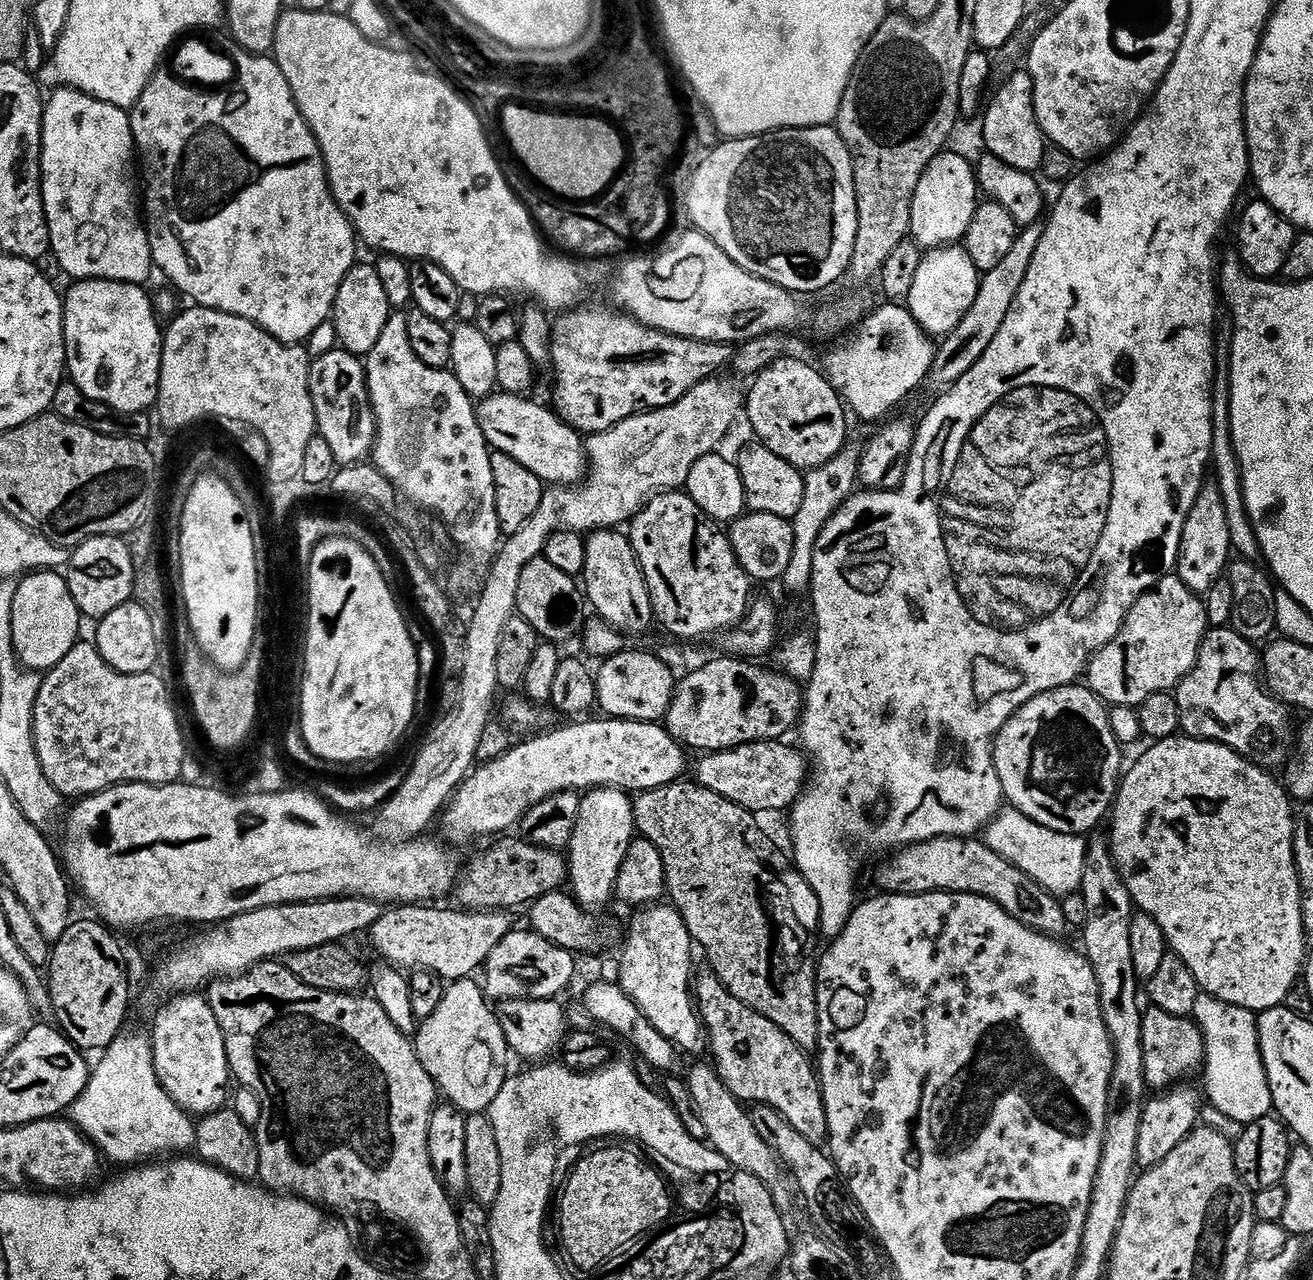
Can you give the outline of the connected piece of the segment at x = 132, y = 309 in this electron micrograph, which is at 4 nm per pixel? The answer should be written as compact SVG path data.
M78 280L71 285L73 288L63 293L64 301L64 341L68 347L68 354L71 360L70 380L77 390L88 400L94 403L104 404L113 413L128 412L128 414L147 413L151 404L157 403L160 394L160 363L162 362L162 350L164 349L164 338L162 335L162 324L156 321L156 312L152 309L152 300L143 291L139 284L123 284L117 280Z

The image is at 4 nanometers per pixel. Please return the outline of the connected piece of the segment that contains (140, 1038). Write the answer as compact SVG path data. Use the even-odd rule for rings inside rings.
M145 1031L120 1033L101 1056L89 1075L86 1090L68 1111L69 1121L81 1134L116 1164L140 1164L163 1152L195 1149L196 1124L161 1087L153 1066L151 1037Z

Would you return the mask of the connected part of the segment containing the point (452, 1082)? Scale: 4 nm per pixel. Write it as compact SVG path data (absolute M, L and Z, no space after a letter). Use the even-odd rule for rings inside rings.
M473 977L453 981L437 1006L435 1003L427 1018L419 1023L413 1039L413 1048L418 1054L419 1061L435 1081L441 1095L461 1112L470 1116L478 1112L485 1113L494 1102L506 1079L506 1072L502 1069L506 1066L508 1056L510 1057L510 1049L495 1011L489 1004L483 987L474 981Z

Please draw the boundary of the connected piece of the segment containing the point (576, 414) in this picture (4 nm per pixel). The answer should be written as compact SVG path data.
M596 304L589 308L572 308L565 316L555 317L552 326L550 368L556 371L556 400L560 403L555 405L554 411L581 434L610 430L619 420L651 410L652 400L664 400L662 408L670 406L666 376L670 372L666 361L668 333L648 328L627 312L612 308L599 308Z

